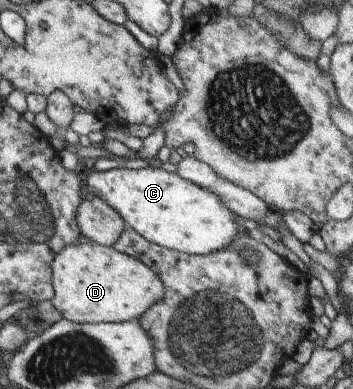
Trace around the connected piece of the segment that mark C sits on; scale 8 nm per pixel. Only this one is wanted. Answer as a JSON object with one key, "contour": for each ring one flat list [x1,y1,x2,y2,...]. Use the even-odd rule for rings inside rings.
{"contour":[[120,168,97,171,87,176,89,194,100,196,144,238,189,255,212,254,232,244,238,232,244,232,235,221,236,214,202,186,159,168]]}

